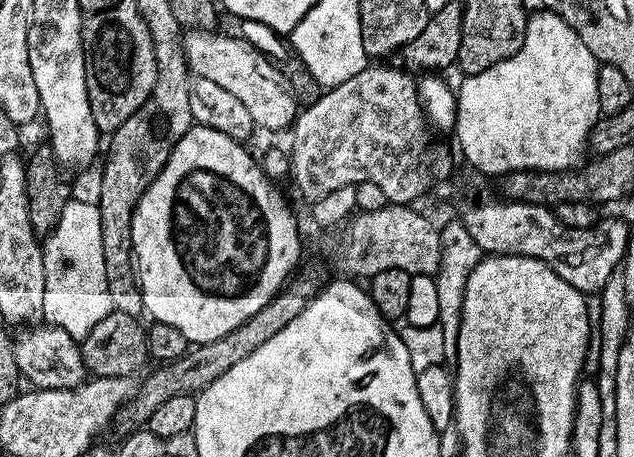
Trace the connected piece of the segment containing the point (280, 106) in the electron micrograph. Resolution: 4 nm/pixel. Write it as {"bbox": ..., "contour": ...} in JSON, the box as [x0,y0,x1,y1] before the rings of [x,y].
{"bbox":[183,30,298,131],"contour":[[[189,30],[183,36],[184,56],[188,59],[188,70],[197,79],[214,81],[221,89],[226,89],[246,105],[253,124],[268,131],[280,131],[291,128],[296,122],[298,104],[288,82],[272,62],[258,49],[246,41],[235,39],[215,30]]]}

